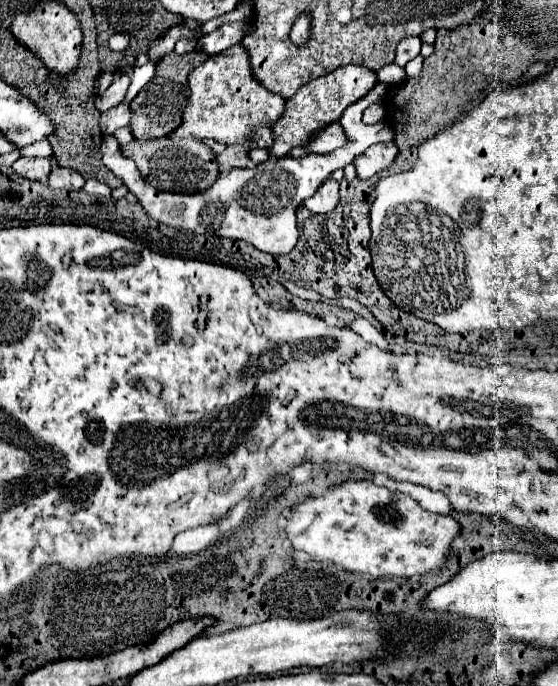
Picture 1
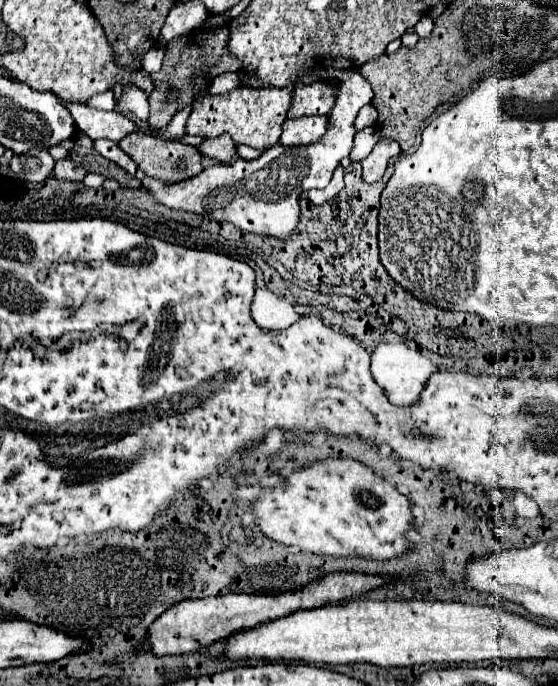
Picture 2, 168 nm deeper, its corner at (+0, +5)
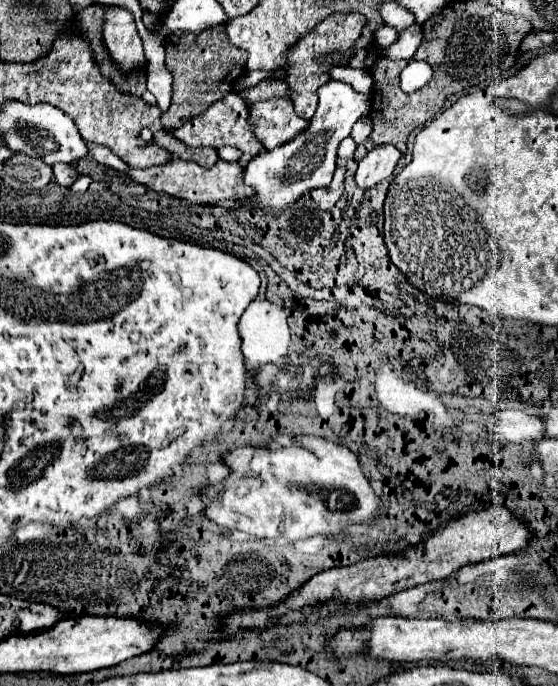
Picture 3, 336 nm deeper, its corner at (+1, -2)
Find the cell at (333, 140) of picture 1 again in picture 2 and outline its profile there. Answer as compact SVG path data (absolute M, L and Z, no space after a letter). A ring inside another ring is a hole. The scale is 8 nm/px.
M301 116L301 118L287 118L283 122L283 134L279 142L283 146L297 146L317 142L321 134L325 134L327 116Z

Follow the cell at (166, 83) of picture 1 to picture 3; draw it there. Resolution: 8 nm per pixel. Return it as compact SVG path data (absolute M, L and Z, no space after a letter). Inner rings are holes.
M224 23L214 25L198 35L172 35L166 41L166 65L174 75L174 99L168 111L162 113L162 129L172 131L184 125L188 119L206 111L212 103L220 101L226 93L234 89L238 79L246 71L246 53L244 49L234 47L228 37Z

